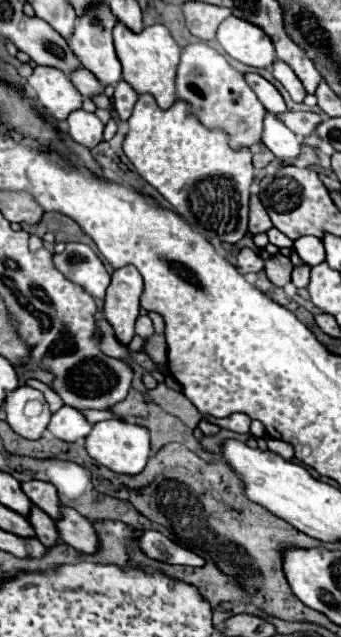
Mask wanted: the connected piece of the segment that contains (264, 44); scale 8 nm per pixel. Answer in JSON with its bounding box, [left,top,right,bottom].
[216,16,276,68]

